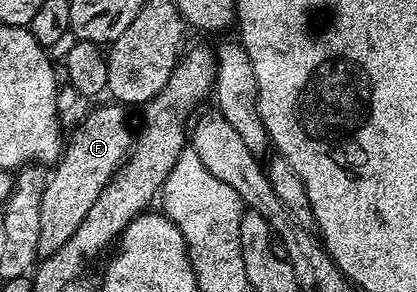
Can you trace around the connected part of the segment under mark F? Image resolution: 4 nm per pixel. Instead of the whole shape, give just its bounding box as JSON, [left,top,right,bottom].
[39,102,133,258]

